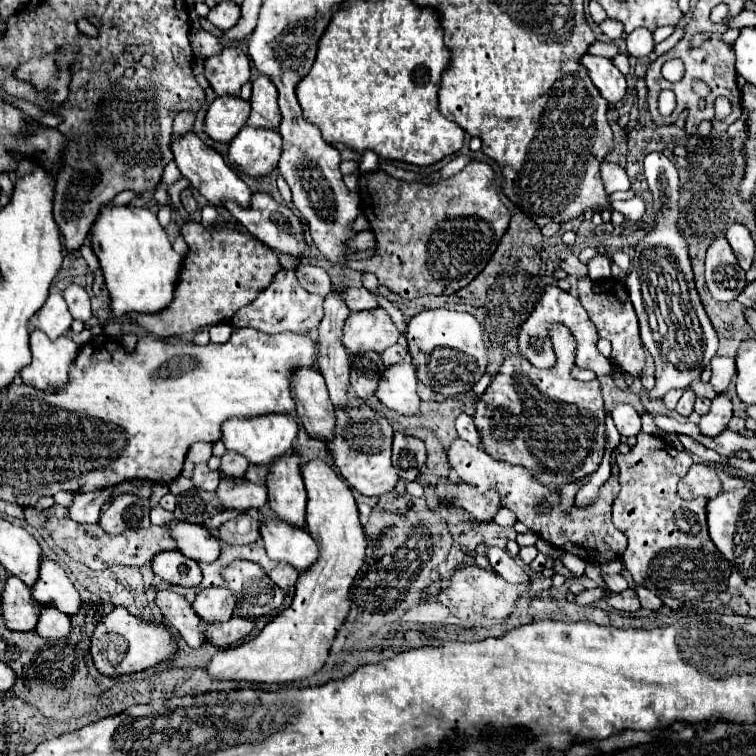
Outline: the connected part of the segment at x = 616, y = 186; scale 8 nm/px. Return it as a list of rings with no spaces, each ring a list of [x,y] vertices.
[[[608,160],[602,162],[602,182],[608,194],[616,190],[630,190],[630,180],[626,176],[626,170],[620,168],[618,164],[610,164]]]

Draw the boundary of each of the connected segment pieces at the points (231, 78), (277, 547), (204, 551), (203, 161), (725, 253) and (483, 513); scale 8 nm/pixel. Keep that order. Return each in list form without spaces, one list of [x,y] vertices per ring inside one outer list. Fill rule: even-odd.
[[[226,46],[220,54],[208,58],[204,62],[204,74],[210,82],[210,86],[214,88],[214,92],[218,96],[224,96],[224,94],[232,94],[232,96],[238,96],[240,94],[240,88],[250,80],[250,58],[236,46]]]
[[[264,518],[260,524],[260,536],[272,560],[292,564],[300,572],[316,562],[318,544],[304,528],[280,522],[278,518]]]
[[[174,520],[172,524],[166,524],[164,528],[176,540],[176,548],[184,556],[196,562],[214,562],[220,556],[218,538],[214,538],[204,526]]]
[[[192,130],[186,132],[186,134],[182,134],[180,138],[176,138],[170,148],[172,148],[174,162],[176,162],[178,170],[180,170],[180,174],[182,174],[184,178],[188,178],[190,184],[192,184],[194,188],[198,188],[198,192],[200,192],[206,200],[210,200],[210,202],[216,204],[216,206],[220,206],[224,200],[234,200],[234,202],[238,202],[240,206],[248,206],[248,204],[250,204],[252,192],[250,192],[250,188],[246,186],[246,182],[240,180],[240,178],[236,176],[236,172],[224,162],[224,158],[222,158],[214,148],[206,146]]]
[[[716,238],[706,254],[706,284],[710,294],[720,302],[736,300],[746,286],[744,274],[728,240]]]
[[[442,480],[436,486],[436,494],[446,498],[448,502],[464,508],[468,514],[472,514],[476,520],[492,520],[494,514],[500,510],[500,495],[494,490],[480,494],[474,486],[466,482],[452,484],[448,480]]]

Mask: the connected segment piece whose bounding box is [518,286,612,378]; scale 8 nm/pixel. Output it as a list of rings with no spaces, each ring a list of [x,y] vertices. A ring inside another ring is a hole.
[[[548,286],[548,290],[544,290],[544,298],[540,298],[540,302],[536,302],[536,310],[532,310],[532,314],[526,318],[524,326],[520,326],[520,334],[518,334],[518,348],[520,348],[520,354],[530,362],[534,364],[536,368],[552,368],[556,364],[556,354],[554,354],[554,348],[552,348],[552,342],[550,342],[550,336],[548,336],[548,328],[552,324],[562,324],[566,326],[572,336],[576,338],[576,366],[578,368],[584,368],[584,370],[592,370],[598,378],[600,376],[610,376],[612,374],[612,364],[608,358],[604,358],[598,348],[596,348],[596,342],[598,342],[598,332],[596,328],[592,326],[590,318],[588,318],[588,312],[582,308],[582,304],[578,302],[578,298],[574,298],[572,294],[560,290],[558,286]],[[532,336],[538,336],[544,340],[544,350],[542,352],[534,352],[530,348],[530,338]]]

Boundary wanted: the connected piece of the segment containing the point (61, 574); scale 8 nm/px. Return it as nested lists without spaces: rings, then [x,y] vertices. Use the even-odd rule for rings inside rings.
[[[42,560],[38,570],[36,586],[32,586],[32,596],[42,606],[56,606],[64,614],[76,614],[80,608],[80,594],[72,586],[64,568],[52,560]]]

